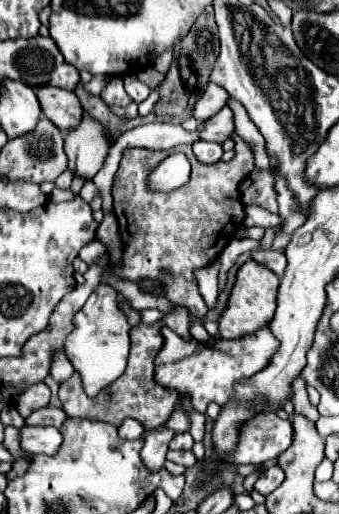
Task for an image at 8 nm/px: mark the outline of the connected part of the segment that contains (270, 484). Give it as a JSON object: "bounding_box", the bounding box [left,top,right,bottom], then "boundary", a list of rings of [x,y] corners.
{"bounding_box":[255,466,285,496],"boundary":[[[279,466],[269,468],[269,470],[261,472],[261,476],[257,478],[257,482],[255,482],[255,490],[261,492],[263,496],[267,496],[267,494],[271,494],[277,486],[281,486],[283,480],[285,480],[285,474],[283,474],[283,470],[281,470]]]}

